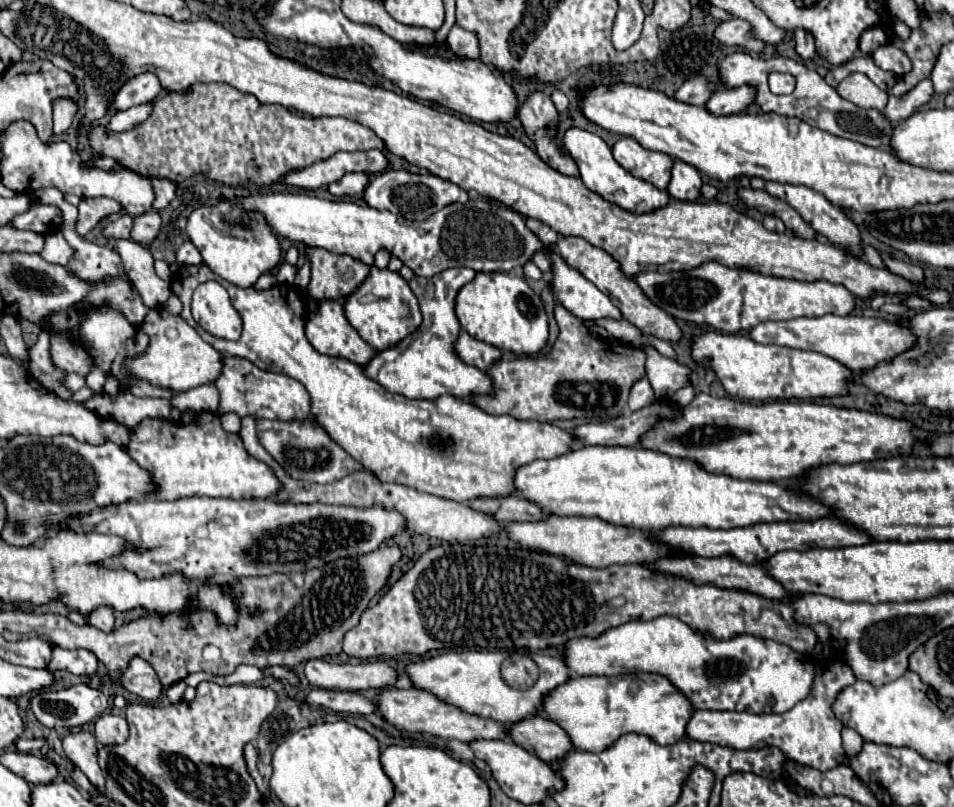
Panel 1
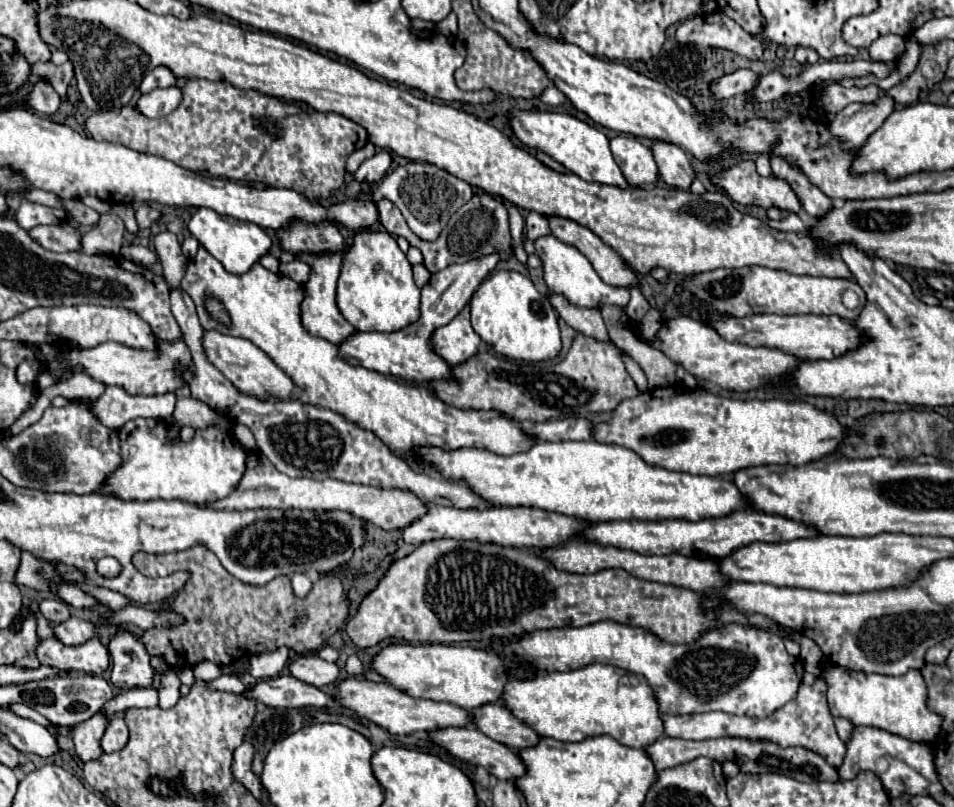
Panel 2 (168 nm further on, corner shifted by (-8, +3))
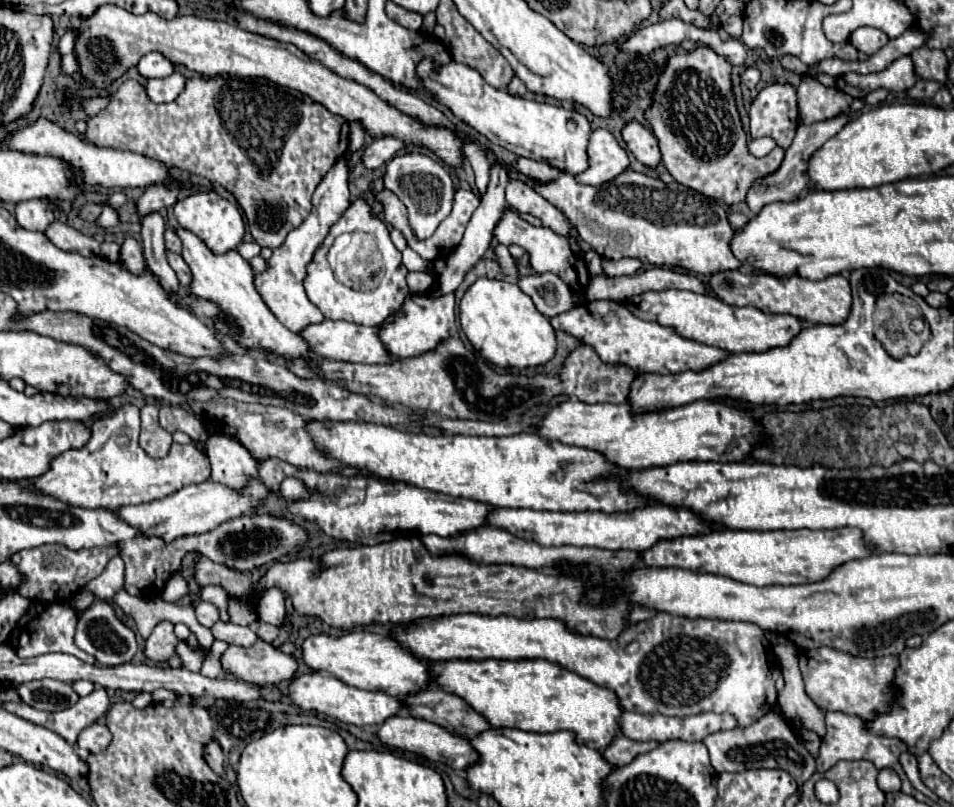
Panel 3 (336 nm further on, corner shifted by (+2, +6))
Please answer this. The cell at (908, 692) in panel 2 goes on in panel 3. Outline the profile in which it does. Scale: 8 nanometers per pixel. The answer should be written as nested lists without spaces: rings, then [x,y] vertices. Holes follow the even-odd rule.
[[[832,647],[800,651],[800,671],[806,685],[806,695],[826,711],[842,711],[858,715],[860,719],[872,719],[878,711],[886,711],[894,701],[894,689],[890,683],[898,667],[896,657],[856,657]]]

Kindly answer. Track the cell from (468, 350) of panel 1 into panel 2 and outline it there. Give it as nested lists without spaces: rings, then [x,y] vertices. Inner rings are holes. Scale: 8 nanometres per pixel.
[[[466,306],[448,326],[442,326],[434,334],[434,348],[450,366],[464,364],[478,354],[480,338],[470,326],[470,308]]]

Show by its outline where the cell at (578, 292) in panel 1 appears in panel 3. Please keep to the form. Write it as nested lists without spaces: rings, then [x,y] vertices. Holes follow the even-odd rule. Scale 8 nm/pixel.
[[[506,207],[506,209],[502,211],[502,217],[500,217],[500,221],[496,223],[496,227],[494,227],[494,239],[498,239],[498,243],[504,243],[504,245],[516,243],[516,245],[524,247],[524,249],[528,251],[528,255],[530,255],[530,265],[534,267],[536,273],[552,271],[552,273],[556,273],[558,277],[566,279],[566,285],[568,285],[572,291],[576,291],[576,293],[580,293],[580,287],[582,287],[582,289],[588,287],[588,277],[590,277],[590,275],[588,275],[586,263],[584,263],[582,257],[576,257],[576,255],[570,251],[570,245],[566,243],[566,237],[554,233],[554,231],[548,229],[548,227],[534,227],[534,225],[526,223],[514,209]]]

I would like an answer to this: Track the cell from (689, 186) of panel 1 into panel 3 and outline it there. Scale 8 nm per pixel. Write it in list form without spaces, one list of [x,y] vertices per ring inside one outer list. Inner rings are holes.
[[[630,119],[622,127],[622,139],[628,145],[628,151],[646,167],[656,167],[660,165],[660,151],[658,151],[658,141],[654,139],[652,131],[648,131],[642,123],[636,119]]]

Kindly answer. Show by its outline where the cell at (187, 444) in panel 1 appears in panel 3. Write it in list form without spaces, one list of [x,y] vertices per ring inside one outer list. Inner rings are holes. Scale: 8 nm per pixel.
[[[122,405],[112,415],[100,417],[90,427],[90,439],[84,447],[62,451],[50,463],[50,469],[32,479],[18,479],[22,489],[34,487],[36,491],[54,497],[70,507],[82,509],[116,509],[122,505],[136,505],[162,499],[192,483],[202,483],[210,477],[210,463],[192,445],[170,447],[164,457],[150,457],[138,443],[140,419],[138,407]]]

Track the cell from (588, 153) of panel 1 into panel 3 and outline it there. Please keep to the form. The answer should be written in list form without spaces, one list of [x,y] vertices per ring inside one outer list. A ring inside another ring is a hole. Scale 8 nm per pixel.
[[[422,59],[416,65],[416,77],[422,91],[430,93],[440,105],[448,107],[456,119],[470,125],[490,143],[500,145],[518,157],[544,161],[572,175],[586,169],[586,143],[592,129],[588,119],[578,111],[514,97],[508,91],[488,85],[476,69],[458,61],[438,65],[432,59]]]

